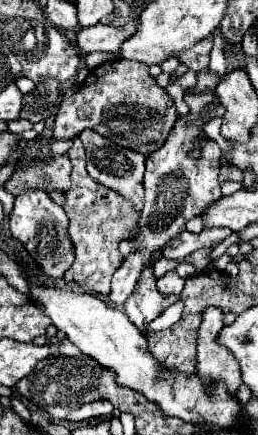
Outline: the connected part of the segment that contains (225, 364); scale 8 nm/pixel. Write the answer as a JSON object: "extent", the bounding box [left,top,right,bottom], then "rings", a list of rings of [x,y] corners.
{"extent":[196,307,242,397],"rings":[[[206,307],[202,311],[202,323],[198,329],[198,345],[196,345],[196,373],[202,383],[224,383],[232,397],[236,397],[242,381],[240,367],[232,353],[226,347],[216,343],[218,331],[224,327],[224,313],[220,307]]]}

